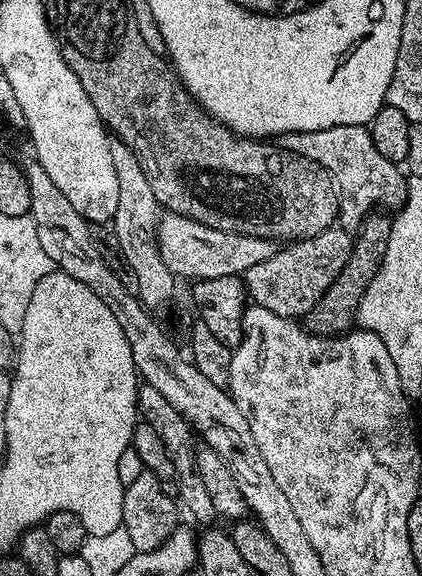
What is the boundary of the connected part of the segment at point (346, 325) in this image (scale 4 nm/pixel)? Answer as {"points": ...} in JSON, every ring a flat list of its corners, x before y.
{"points":[[375,211,359,226,354,234,355,242,350,242,345,267,341,267,337,279,333,279,333,283,321,295,321,299,317,299,314,307,307,312,305,328,311,333,338,335,348,332,356,324,361,299,365,295,369,283,373,283,373,279,385,259,385,247,389,247,391,222,392,218,386,212]]}

